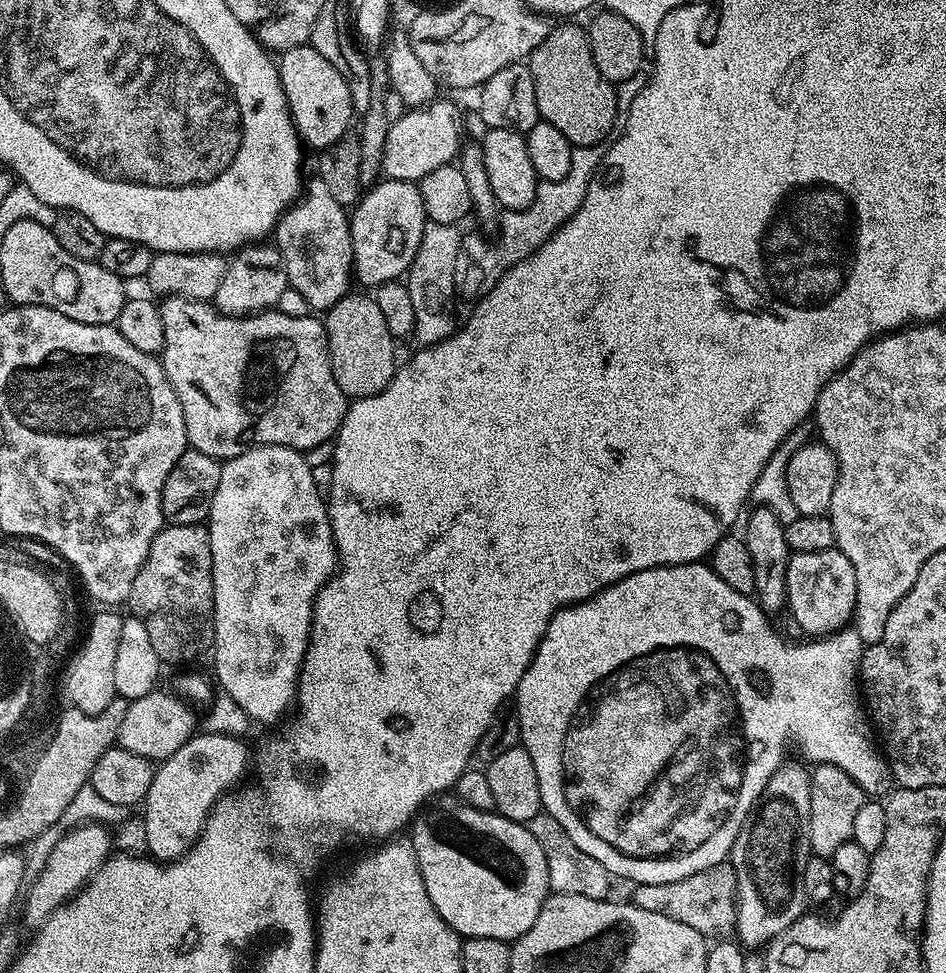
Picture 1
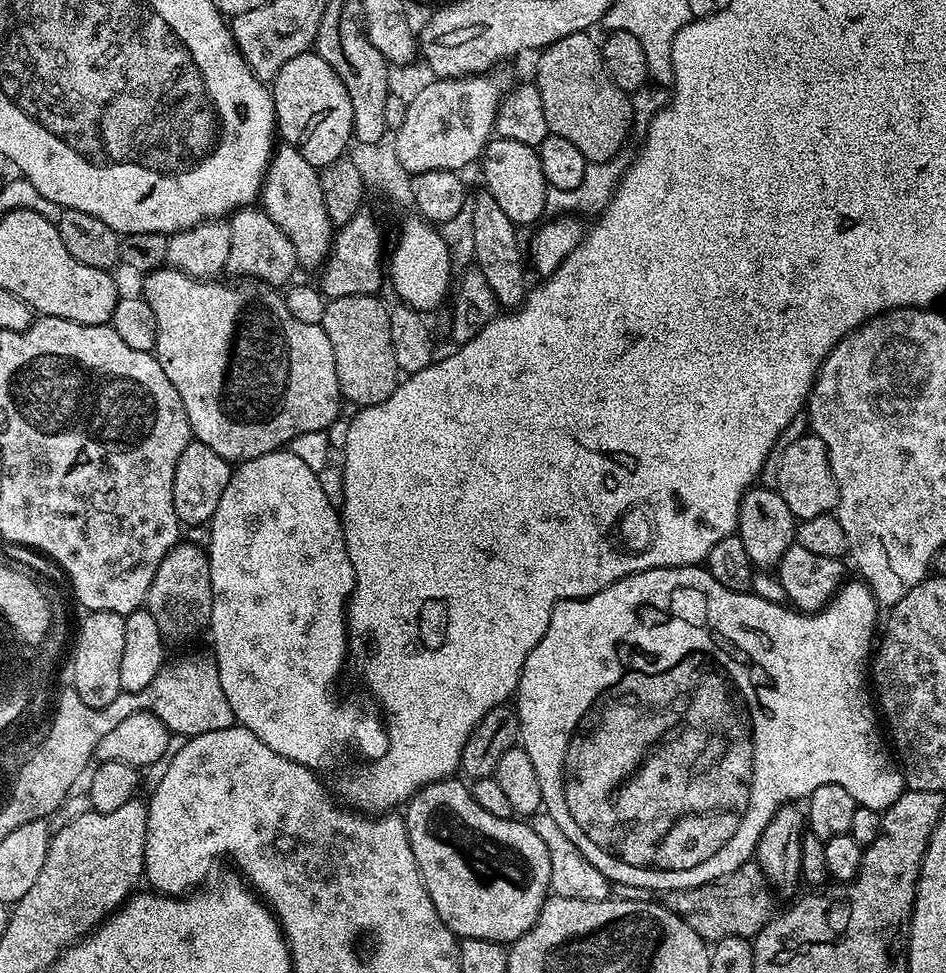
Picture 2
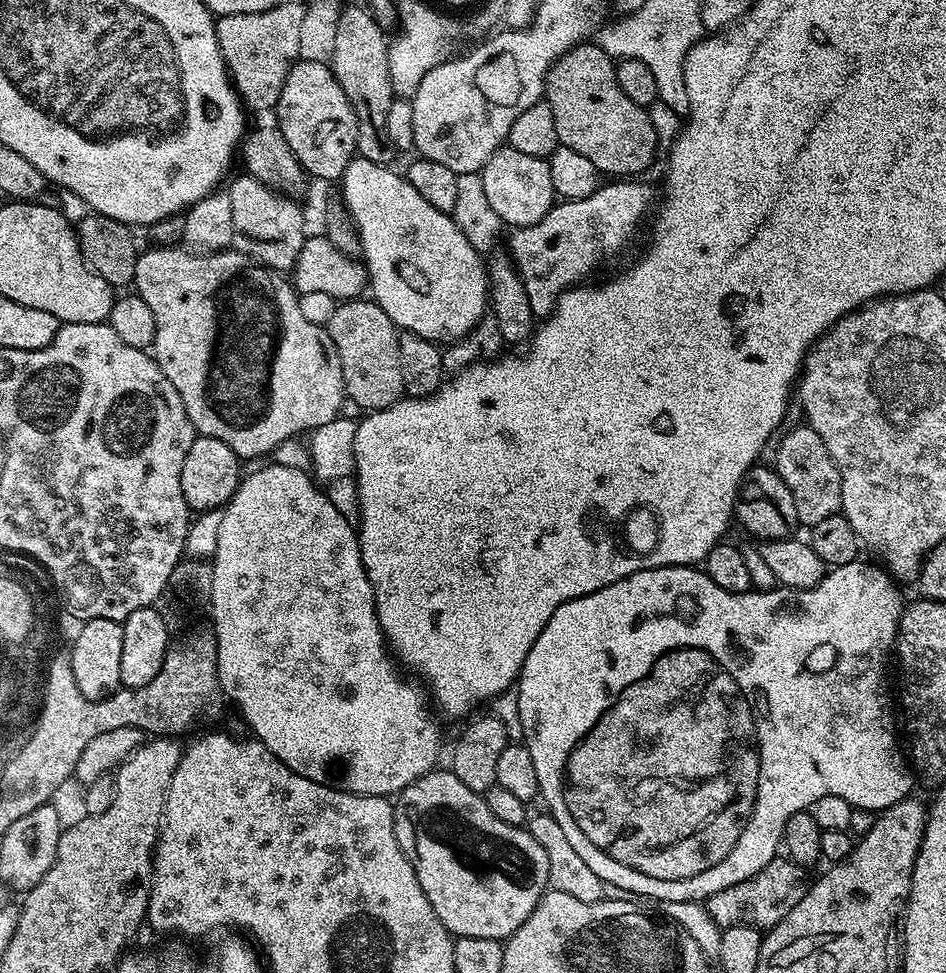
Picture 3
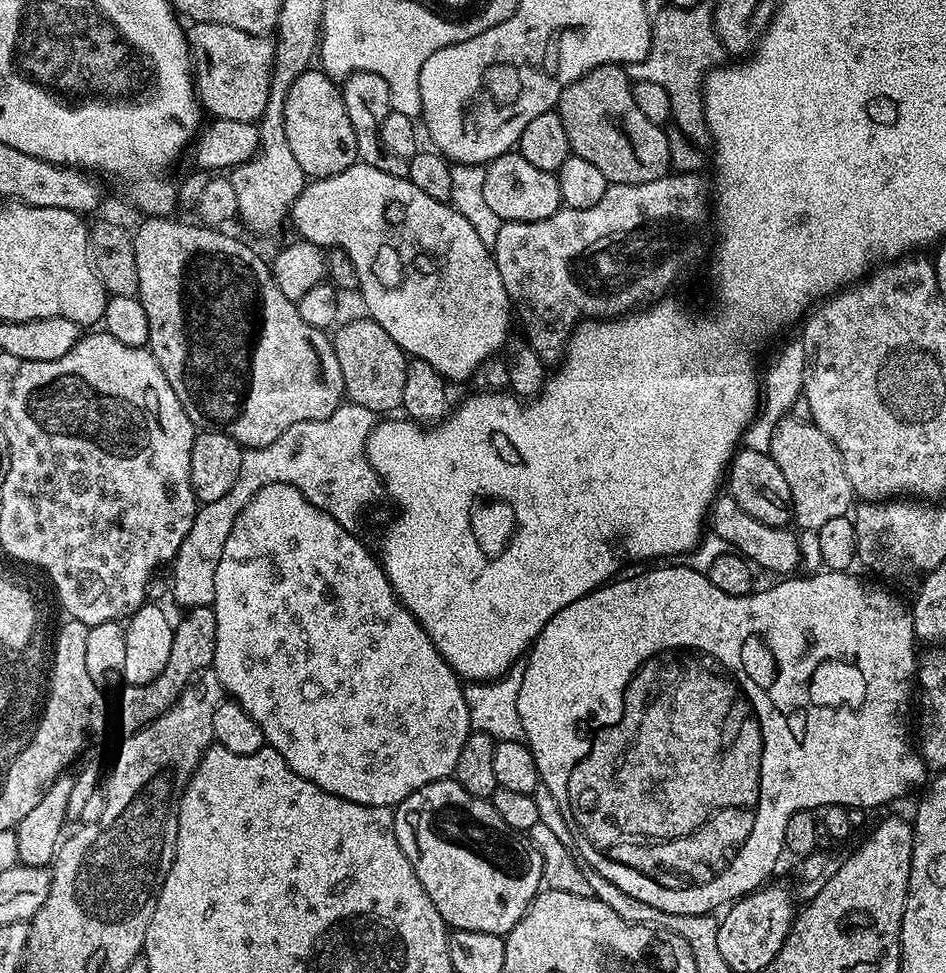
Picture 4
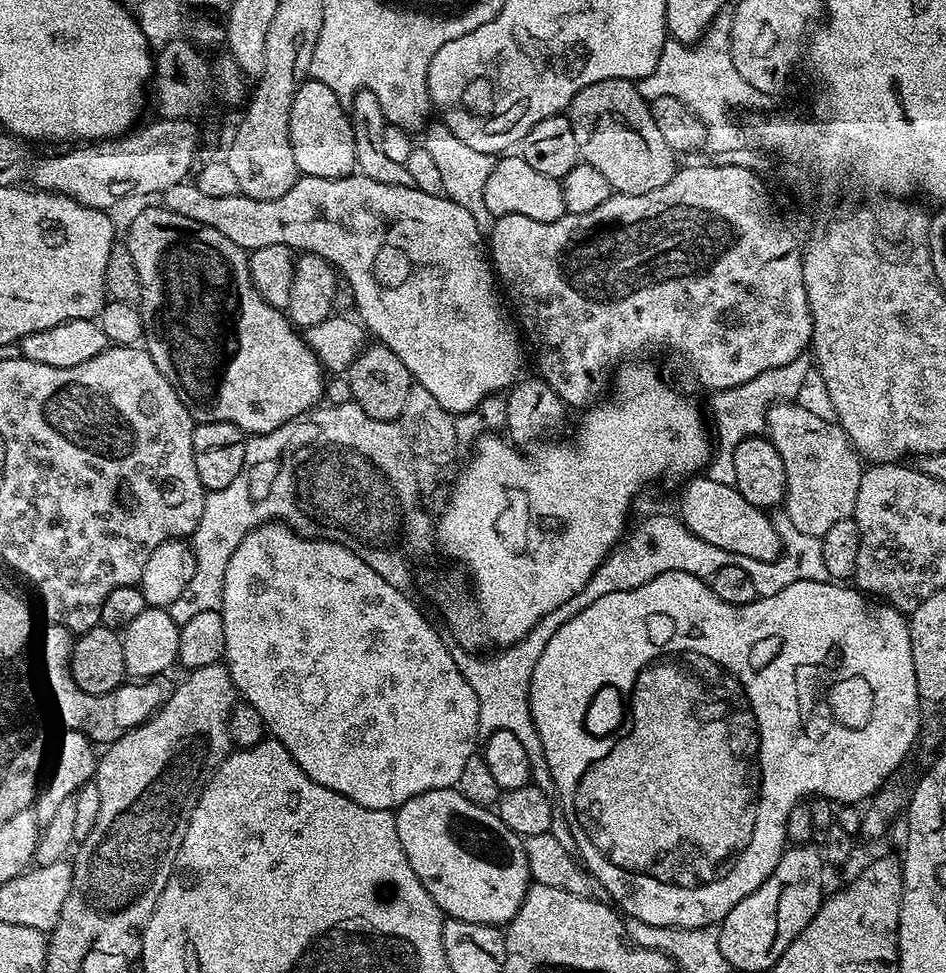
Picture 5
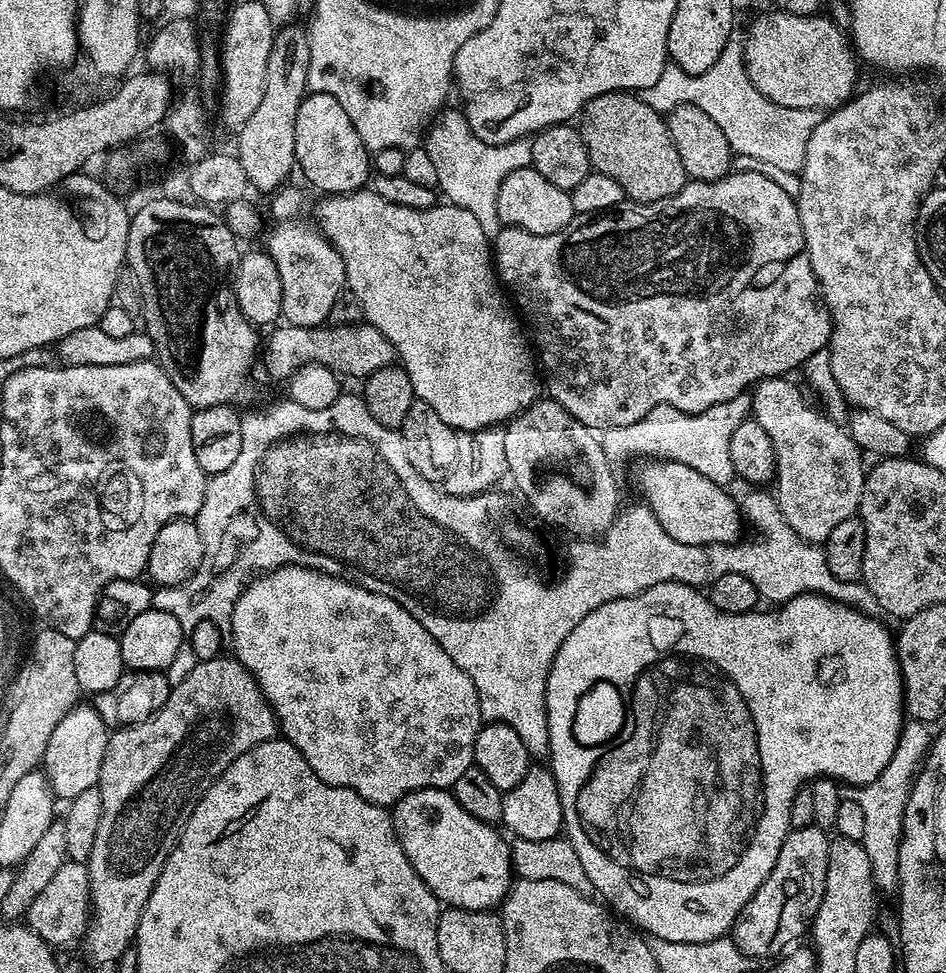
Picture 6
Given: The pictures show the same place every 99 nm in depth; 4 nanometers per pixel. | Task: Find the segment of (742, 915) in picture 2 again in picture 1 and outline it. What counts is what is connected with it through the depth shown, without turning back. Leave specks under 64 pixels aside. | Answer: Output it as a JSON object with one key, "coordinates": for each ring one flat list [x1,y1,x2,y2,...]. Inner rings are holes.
{"coordinates":[[727,863,717,868,707,868,698,874,690,874,690,878,682,878,678,882,654,882,638,884,631,890,631,903,642,910,650,910,650,914,662,914,665,918,674,918,674,922,682,922,686,926,698,930,706,938,713,938,734,924,734,885,736,876]]}

